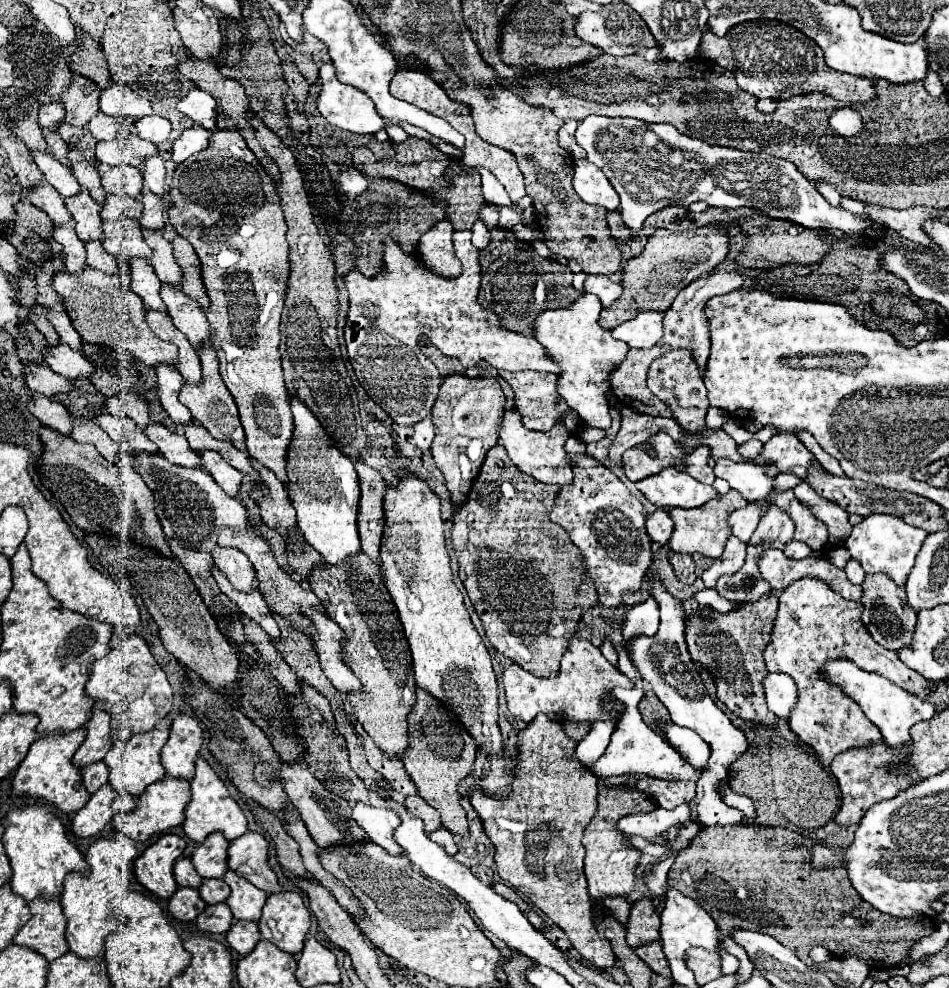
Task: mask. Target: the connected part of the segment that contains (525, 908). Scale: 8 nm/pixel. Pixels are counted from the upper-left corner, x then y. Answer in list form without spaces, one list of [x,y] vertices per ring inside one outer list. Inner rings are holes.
[[[499,882],[499,884],[493,884],[493,890],[499,894],[499,896],[503,896],[503,898],[507,898],[507,900],[511,900],[511,902],[515,902],[519,908],[521,908],[521,912],[523,914],[529,914],[529,912],[533,912],[533,908],[511,888],[511,886],[507,886],[507,884],[503,884],[503,882]]]

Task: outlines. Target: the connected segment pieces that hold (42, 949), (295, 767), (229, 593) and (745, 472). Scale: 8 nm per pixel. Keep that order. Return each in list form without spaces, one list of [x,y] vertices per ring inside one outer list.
[[[37,898],[29,904],[31,920],[19,930],[15,936],[17,946],[31,948],[33,952],[41,954],[47,962],[57,960],[69,950],[65,940],[65,914],[61,910],[59,898],[43,900]]]
[[[281,760],[281,772],[279,772],[279,778],[281,778],[281,784],[283,784],[283,790],[289,798],[289,802],[297,808],[301,820],[305,822],[311,838],[315,840],[315,844],[319,848],[327,848],[331,844],[339,844],[339,842],[359,842],[365,836],[365,832],[357,826],[357,822],[351,818],[351,806],[347,804],[347,800],[343,800],[341,796],[335,796],[333,792],[329,792],[327,788],[323,788],[319,784],[319,780],[315,780],[315,776],[305,768],[305,766],[299,766],[299,764],[289,764],[289,762],[283,762]]]
[[[215,564],[211,566],[211,574],[213,574],[213,578],[215,578],[219,590],[221,590],[231,602],[235,602],[245,616],[249,616],[251,620],[255,620],[271,638],[279,638],[279,626],[277,626],[277,622],[273,620],[271,610],[269,610],[269,606],[265,604],[265,600],[263,600],[263,596],[261,596],[261,592],[259,592],[259,586],[255,586],[251,592],[235,590],[235,588],[231,586],[231,582],[225,578],[225,574],[223,574],[219,568],[215,568]]]
[[[719,460],[717,462],[717,478],[725,478],[733,490],[737,490],[747,502],[761,502],[769,488],[773,478],[767,476],[765,467],[759,467],[753,460],[745,462],[731,462],[731,460]]]

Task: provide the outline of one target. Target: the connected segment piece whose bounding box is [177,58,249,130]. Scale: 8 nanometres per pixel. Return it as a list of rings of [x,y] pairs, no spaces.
[[[187,58],[179,62],[179,72],[197,88],[209,92],[217,100],[217,128],[231,130],[231,116],[243,116],[249,100],[239,82],[225,78],[211,60]]]

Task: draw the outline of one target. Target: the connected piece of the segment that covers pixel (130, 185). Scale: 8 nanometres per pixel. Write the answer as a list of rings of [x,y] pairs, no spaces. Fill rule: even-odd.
[[[111,166],[111,168],[103,168],[101,170],[101,184],[107,192],[123,192],[129,194],[133,198],[141,196],[141,188],[143,188],[143,176],[135,166]]]

